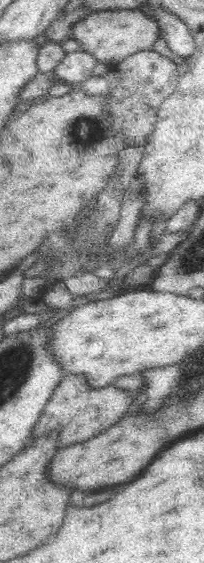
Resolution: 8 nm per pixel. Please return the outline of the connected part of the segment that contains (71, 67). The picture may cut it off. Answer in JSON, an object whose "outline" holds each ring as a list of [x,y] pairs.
{"outline":[[[74,51],[67,53],[50,72],[56,80],[75,88],[87,78],[97,62],[88,52]]]}

